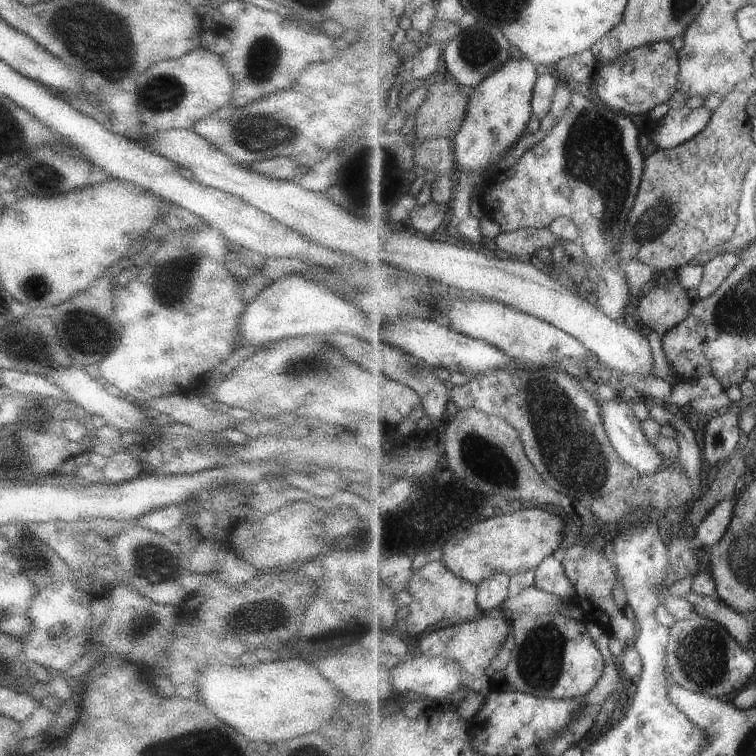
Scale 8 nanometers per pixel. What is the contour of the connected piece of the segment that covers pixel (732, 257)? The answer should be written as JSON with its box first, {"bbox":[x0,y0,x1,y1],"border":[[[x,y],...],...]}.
{"bbox":[697,253,741,299],"border":[[[723,253],[714,256],[704,264],[703,281],[697,288],[697,298],[704,299],[712,295],[732,274],[741,262],[739,253]]]}

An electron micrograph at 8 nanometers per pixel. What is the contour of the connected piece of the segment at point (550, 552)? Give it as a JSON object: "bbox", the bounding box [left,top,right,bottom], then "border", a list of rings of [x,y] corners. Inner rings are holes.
{"bbox":[441,506,567,584],"border":[[[531,506],[527,510],[519,510],[515,514],[495,516],[491,520],[483,520],[453,540],[447,542],[443,548],[441,559],[457,576],[461,575],[467,580],[479,584],[482,580],[499,572],[510,575],[521,574],[536,569],[550,556],[561,554],[560,547],[567,534],[567,522],[563,516],[555,512],[547,512],[547,508]]]}

